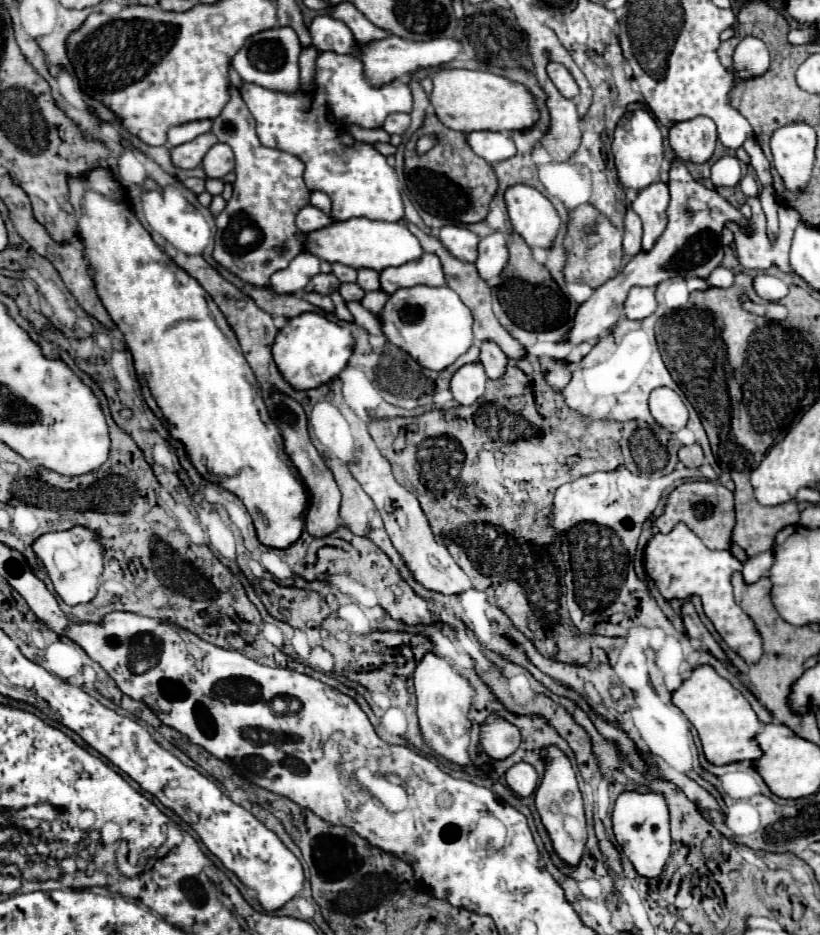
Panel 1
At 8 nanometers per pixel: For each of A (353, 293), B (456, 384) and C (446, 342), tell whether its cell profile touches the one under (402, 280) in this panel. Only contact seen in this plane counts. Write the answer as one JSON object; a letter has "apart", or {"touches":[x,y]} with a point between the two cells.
{"A":"apart","B":"apart","C":{"touches":[417,285]}}

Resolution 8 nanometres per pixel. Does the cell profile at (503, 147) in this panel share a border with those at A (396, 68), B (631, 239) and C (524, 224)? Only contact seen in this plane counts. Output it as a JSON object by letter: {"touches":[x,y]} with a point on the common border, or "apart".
{"A":"apart","B":"apart","C":"apart"}

